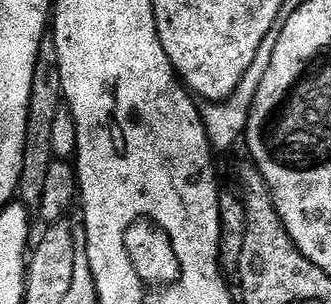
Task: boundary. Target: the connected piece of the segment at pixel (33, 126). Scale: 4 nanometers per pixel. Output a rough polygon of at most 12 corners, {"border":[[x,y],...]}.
{"border":[[52,37],[38,47],[18,195],[42,198],[62,101]]}

